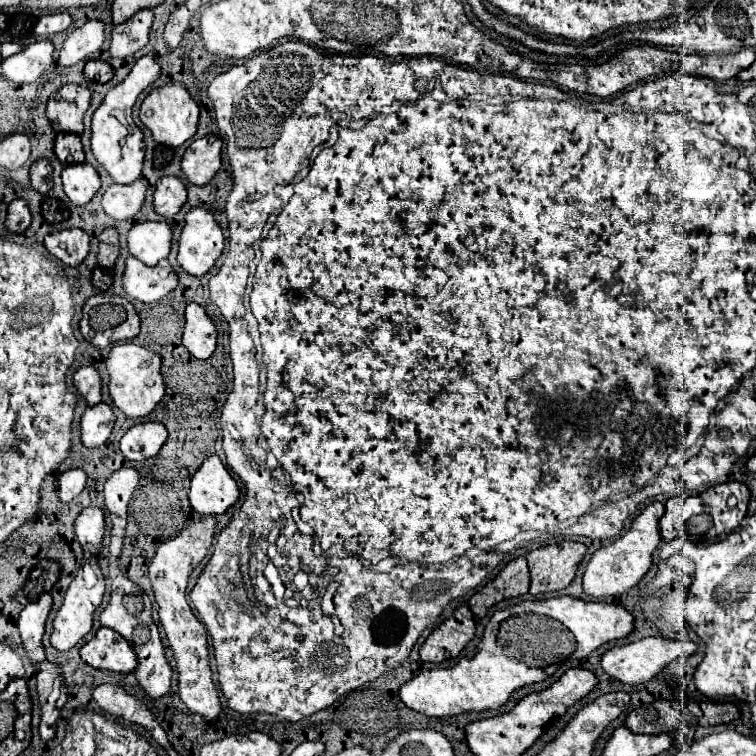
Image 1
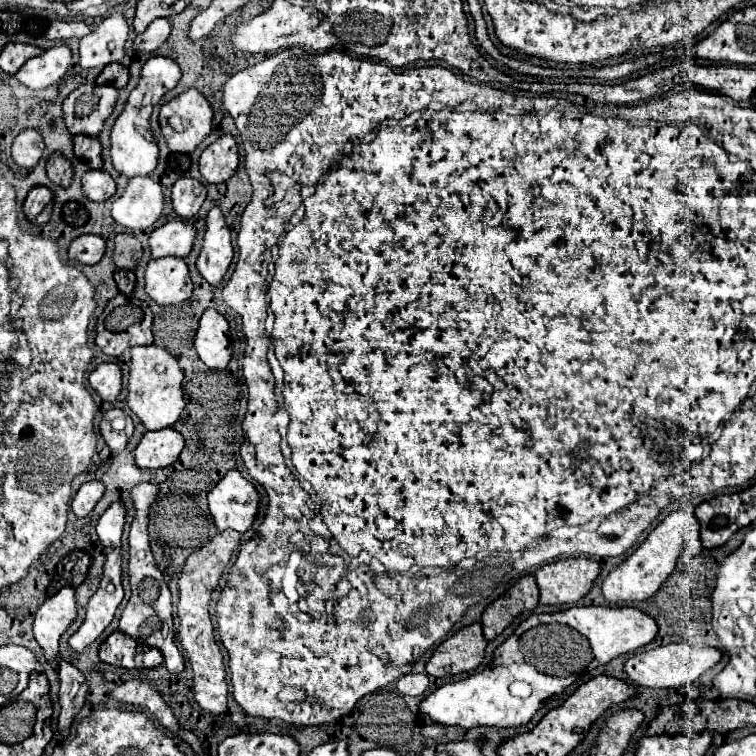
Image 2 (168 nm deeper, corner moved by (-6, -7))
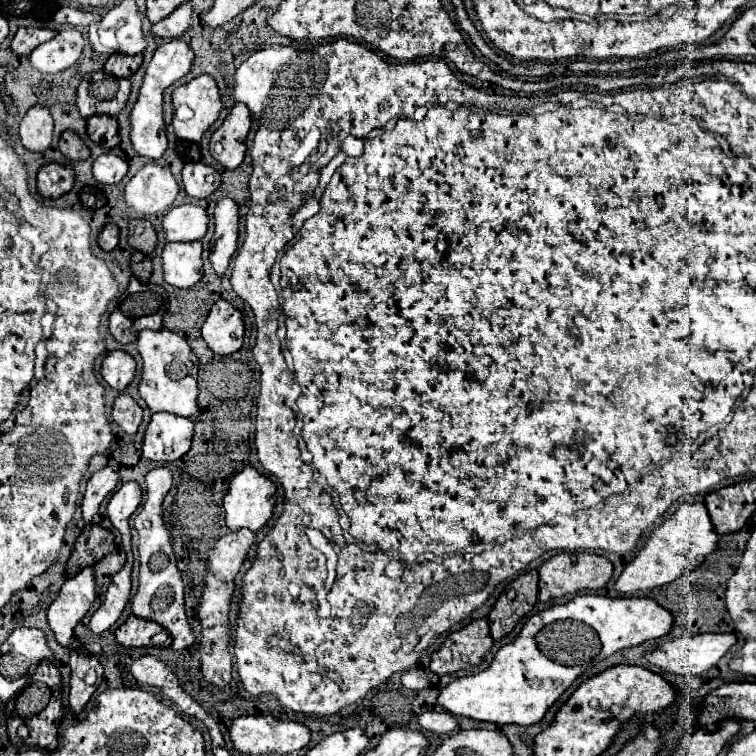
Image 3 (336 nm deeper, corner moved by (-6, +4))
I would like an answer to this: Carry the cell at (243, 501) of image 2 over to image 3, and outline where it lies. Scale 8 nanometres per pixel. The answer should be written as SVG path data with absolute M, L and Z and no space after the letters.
M253 466L237 472L223 496L225 522L231 530L259 530L271 518L275 506L275 484Z

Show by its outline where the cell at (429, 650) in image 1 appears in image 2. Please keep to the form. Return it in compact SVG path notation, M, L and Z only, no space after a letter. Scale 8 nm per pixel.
M481 623L467 625L445 639L427 661L427 673L433 677L451 677L477 669L483 663L487 641Z

